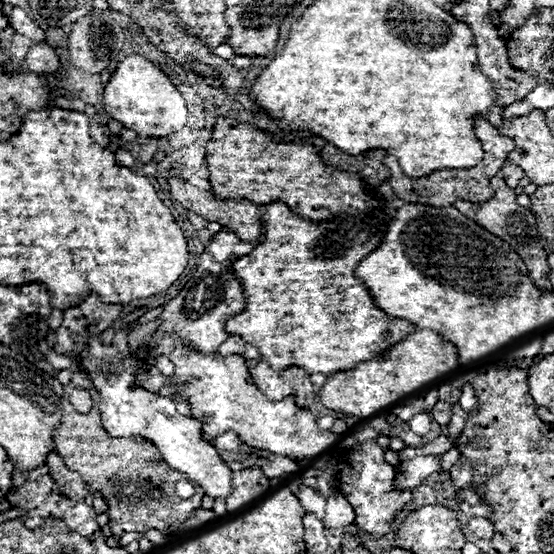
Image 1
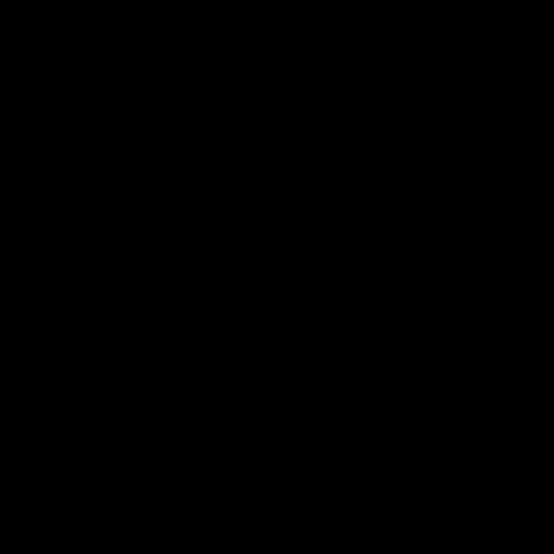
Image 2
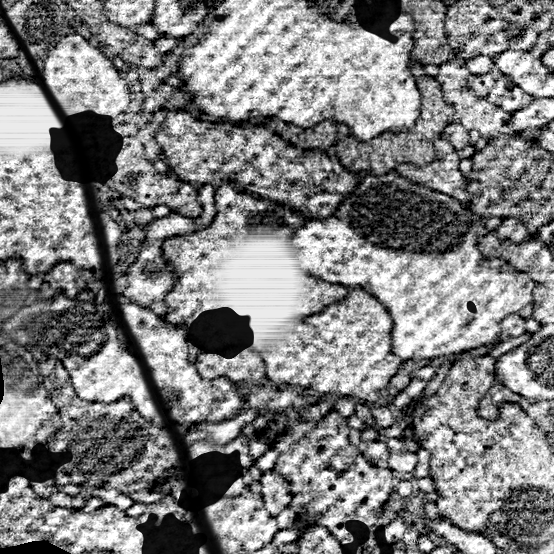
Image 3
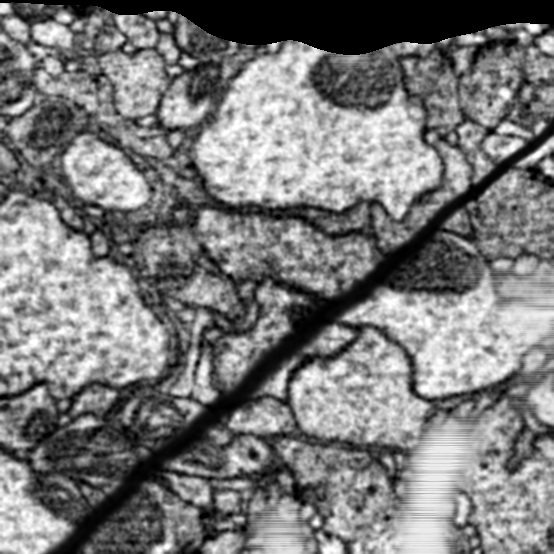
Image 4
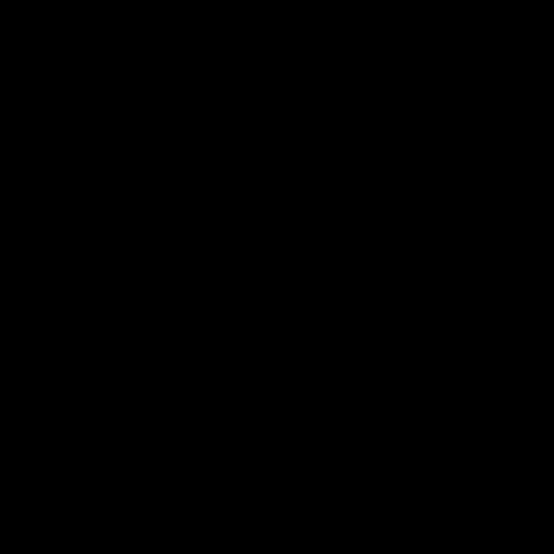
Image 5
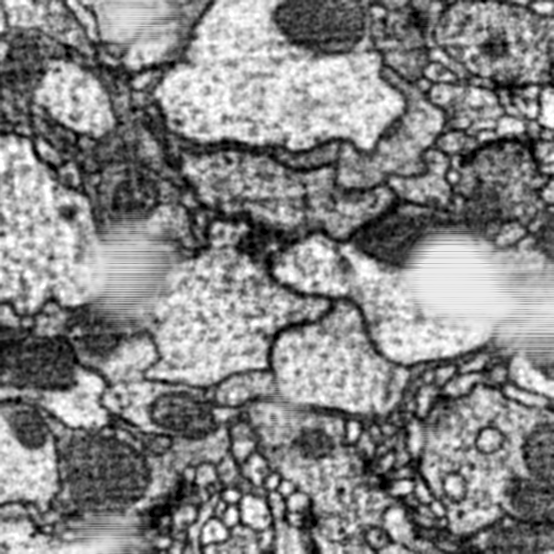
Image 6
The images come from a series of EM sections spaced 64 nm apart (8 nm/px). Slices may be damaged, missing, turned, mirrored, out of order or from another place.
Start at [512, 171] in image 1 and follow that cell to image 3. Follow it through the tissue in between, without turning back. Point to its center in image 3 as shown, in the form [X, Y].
[457, 135]

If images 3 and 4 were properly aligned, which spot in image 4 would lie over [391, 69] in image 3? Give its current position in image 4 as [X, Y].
[414, 143]

